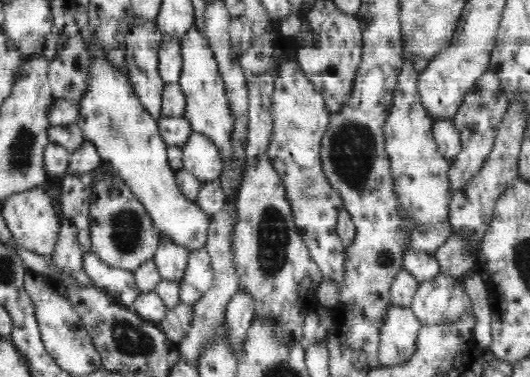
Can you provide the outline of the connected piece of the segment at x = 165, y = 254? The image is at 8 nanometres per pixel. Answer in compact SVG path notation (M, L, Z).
M162 238L152 260L156 263L156 268L164 280L179 283L184 278L188 256L188 250L178 246L175 242Z

